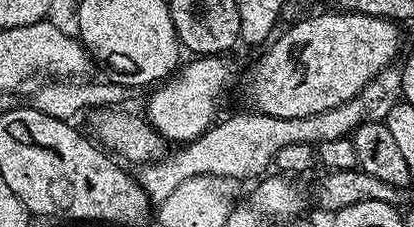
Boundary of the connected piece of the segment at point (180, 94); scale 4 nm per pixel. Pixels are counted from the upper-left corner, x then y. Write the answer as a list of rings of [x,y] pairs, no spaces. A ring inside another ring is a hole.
[[[197,55],[160,82],[149,97],[147,120],[166,142],[188,143],[203,135],[218,120],[217,108],[225,97],[225,88],[233,81],[233,69],[221,55]]]

